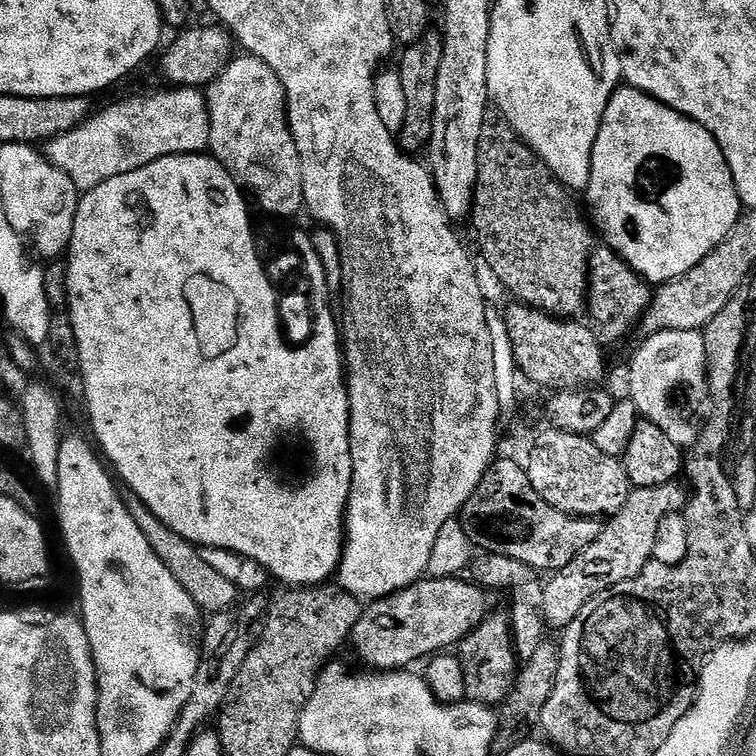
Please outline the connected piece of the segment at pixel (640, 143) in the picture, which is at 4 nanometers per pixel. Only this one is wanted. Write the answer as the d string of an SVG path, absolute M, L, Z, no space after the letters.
M627 86L617 88L606 106L606 114L602 118L598 138L594 142L590 162L590 182L586 195L588 195L589 208L587 211L596 212L597 225L595 224L595 227L598 232L598 227L600 227L600 232L604 235L603 243L607 247L613 248L643 280L647 280L653 286L669 284L674 278L694 270L694 266L698 266L698 262L702 262L702 258L706 258L706 254L713 252L727 238L730 230L738 223L742 215L742 205L738 198L738 190L734 186L734 178L730 174L730 166L726 162L726 154L722 154L714 134L710 130L706 130L706 126L694 122L689 116L684 116L670 106L658 102L653 96L648 96L642 90Z

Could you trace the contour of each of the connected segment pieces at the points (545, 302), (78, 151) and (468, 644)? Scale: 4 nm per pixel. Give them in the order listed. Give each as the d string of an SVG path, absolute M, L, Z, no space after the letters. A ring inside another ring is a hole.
M496 118L493 124L492 121L485 123L478 142L478 172L476 174L476 189L472 195L472 211L470 213L470 225L472 224L473 230L476 231L476 240L480 243L480 252L484 255L484 260L488 263L489 270L500 279L501 286L510 295L517 296L522 303L529 304L532 308L537 308L538 311L544 312L543 314L561 318L576 318L579 317L579 312L581 315L585 311L588 298L588 259L594 247L594 241L592 241L593 229L590 224L590 229L588 229L588 224L584 221L585 213L582 208L582 213L580 213L580 208L572 201L572 196L573 193L556 179L556 175L541 162L538 153L521 140L519 134L508 125L507 120Z
M198 88L167 89L169 92L140 92L117 104L97 107L77 128L47 141L48 161L70 174L81 193L96 188L118 174L130 174L158 158L200 154L210 142L210 114L206 96Z
M500 612L485 618L466 639L458 645L462 674L466 678L466 697L469 701L489 706L503 703L516 681L518 653L512 643L512 626L507 615Z

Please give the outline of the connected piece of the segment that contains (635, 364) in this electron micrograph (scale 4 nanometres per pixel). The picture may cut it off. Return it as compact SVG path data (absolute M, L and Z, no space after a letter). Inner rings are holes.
M666 330L643 341L628 368L628 392L635 411L663 430L681 450L691 448L698 438L710 407L706 346L700 332Z

